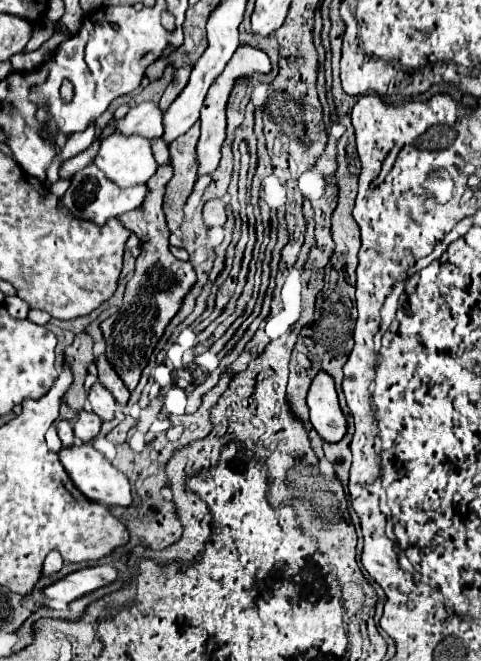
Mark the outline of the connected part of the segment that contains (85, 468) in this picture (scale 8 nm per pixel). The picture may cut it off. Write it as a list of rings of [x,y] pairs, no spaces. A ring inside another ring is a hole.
[[[73,444],[69,448],[61,448],[59,450],[59,458],[61,464],[65,466],[69,478],[73,480],[73,484],[91,500],[99,500],[105,506],[129,506],[133,502],[131,498],[131,486],[129,480],[117,470],[113,468],[113,464],[101,454],[97,452],[91,444]]]

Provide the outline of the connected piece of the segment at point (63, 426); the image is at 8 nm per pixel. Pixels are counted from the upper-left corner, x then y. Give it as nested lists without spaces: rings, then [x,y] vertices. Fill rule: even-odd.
[[[57,420],[57,422],[55,422],[55,428],[57,428],[57,434],[59,434],[63,446],[69,446],[69,444],[75,442],[73,428],[71,428],[71,422],[69,422],[69,420]]]

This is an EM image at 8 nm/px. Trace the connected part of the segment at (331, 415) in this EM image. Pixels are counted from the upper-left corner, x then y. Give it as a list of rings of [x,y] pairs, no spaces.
[[[319,370],[311,382],[307,406],[311,410],[311,424],[319,436],[327,442],[339,442],[347,430],[347,422],[339,408],[335,380],[325,370]]]

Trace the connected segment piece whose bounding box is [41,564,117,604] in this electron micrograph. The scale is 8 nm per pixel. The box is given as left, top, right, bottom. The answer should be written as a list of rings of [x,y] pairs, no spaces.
[[[109,564],[101,566],[87,566],[87,568],[81,568],[81,570],[75,570],[71,574],[67,574],[65,578],[45,586],[41,590],[41,594],[49,600],[49,602],[61,602],[61,604],[69,604],[73,602],[75,598],[91,592],[91,590],[97,590],[109,582],[113,582],[117,578],[117,570]]]

